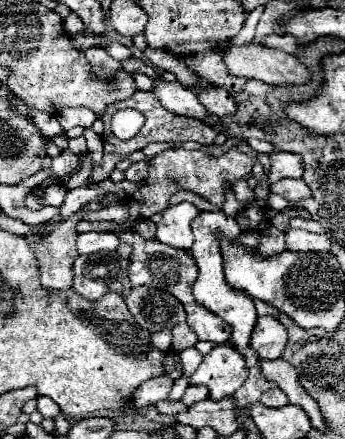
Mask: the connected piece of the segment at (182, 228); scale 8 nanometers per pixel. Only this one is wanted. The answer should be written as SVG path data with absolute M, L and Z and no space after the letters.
M178 203L174 207L168 207L162 215L162 221L156 229L156 239L160 243L178 247L178 249L190 249L194 243L190 223L200 211L194 203Z

